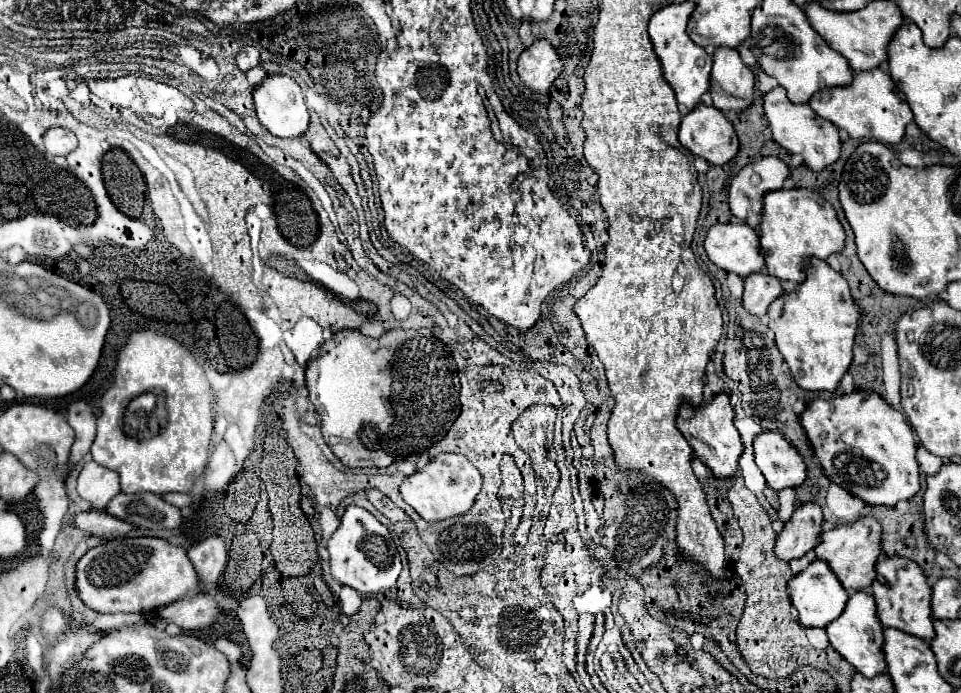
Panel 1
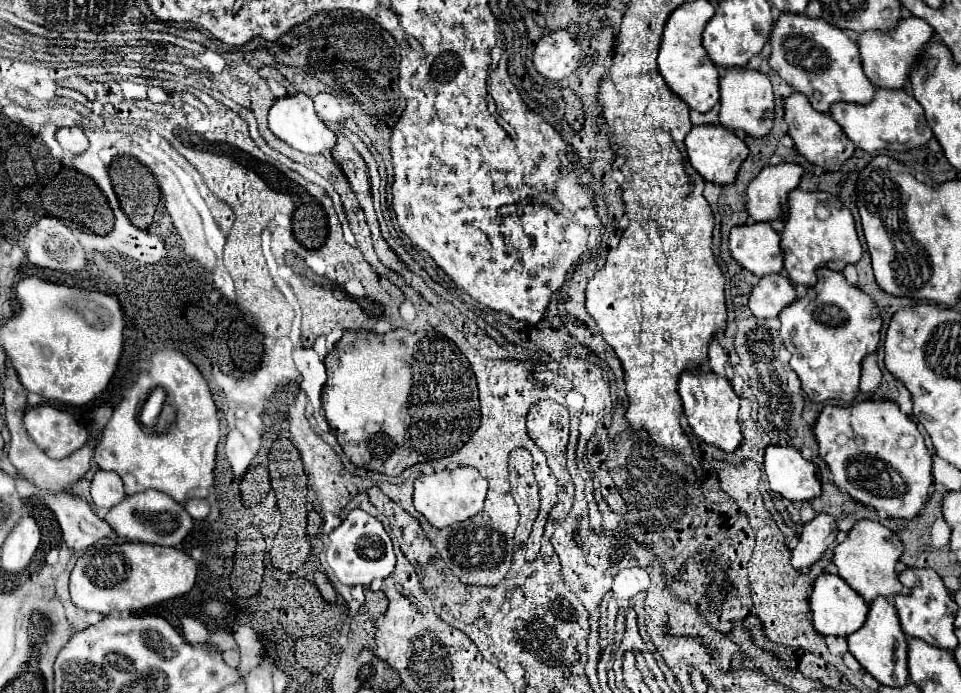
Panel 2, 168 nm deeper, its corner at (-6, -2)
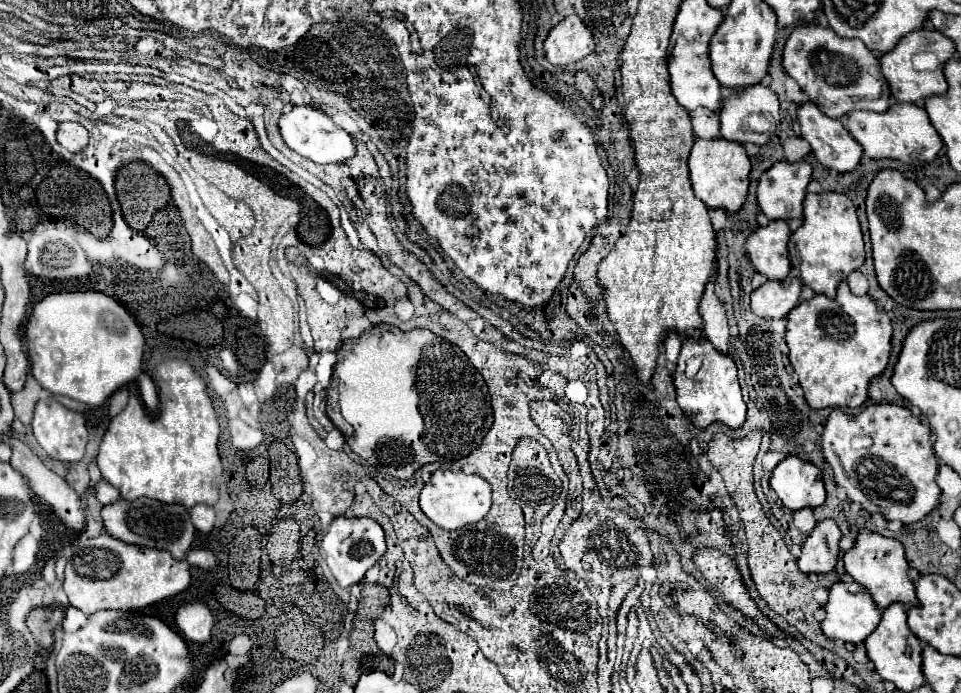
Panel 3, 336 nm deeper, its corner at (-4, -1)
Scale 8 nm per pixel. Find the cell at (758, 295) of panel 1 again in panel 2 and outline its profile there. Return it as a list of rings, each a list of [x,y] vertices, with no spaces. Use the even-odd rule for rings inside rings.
[[[766,275],[752,289],[748,307],[758,319],[778,317],[778,313],[796,299],[794,293],[794,285],[786,275]]]

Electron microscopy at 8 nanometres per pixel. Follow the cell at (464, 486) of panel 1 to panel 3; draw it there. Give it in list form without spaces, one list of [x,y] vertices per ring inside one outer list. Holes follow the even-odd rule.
[[[436,470],[430,480],[424,484],[420,494],[420,508],[422,512],[440,528],[444,530],[458,530],[472,522],[482,520],[490,506],[490,484],[478,476],[478,474],[464,474],[464,472],[448,472],[448,470]]]

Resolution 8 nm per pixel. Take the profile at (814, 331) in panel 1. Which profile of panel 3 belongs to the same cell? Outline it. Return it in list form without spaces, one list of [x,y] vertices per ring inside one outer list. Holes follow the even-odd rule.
[[[846,282],[838,286],[836,300],[830,300],[826,296],[814,296],[812,300],[800,302],[796,308],[788,314],[788,330],[786,330],[786,342],[790,346],[790,362],[794,366],[794,372],[800,378],[800,386],[804,390],[806,402],[810,408],[860,408],[868,398],[868,386],[870,380],[880,376],[890,360],[892,352],[892,324],[886,312],[882,312],[876,302],[870,296],[854,296]]]

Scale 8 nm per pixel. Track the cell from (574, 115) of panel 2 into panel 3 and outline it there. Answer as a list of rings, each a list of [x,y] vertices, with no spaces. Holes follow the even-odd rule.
[[[579,72],[575,76],[575,86],[578,91],[596,108],[600,110],[604,106],[604,98],[602,98],[602,92],[600,92],[592,77],[586,72]]]

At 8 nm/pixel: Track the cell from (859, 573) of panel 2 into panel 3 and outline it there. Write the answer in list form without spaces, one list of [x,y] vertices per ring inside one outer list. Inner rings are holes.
[[[862,530],[858,534],[854,548],[844,554],[844,564],[846,564],[846,572],[872,594],[872,598],[880,610],[886,610],[894,602],[902,602],[908,608],[918,606],[918,600],[914,594],[914,584],[908,578],[910,566],[906,562],[904,548],[898,540],[880,536],[870,530]]]

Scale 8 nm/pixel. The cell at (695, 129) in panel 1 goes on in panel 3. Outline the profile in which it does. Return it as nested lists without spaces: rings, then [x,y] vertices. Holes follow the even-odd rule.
[[[696,138],[690,154],[690,180],[696,196],[712,210],[722,208],[728,214],[736,214],[746,202],[748,184],[750,184],[750,160],[742,144],[728,142],[724,138],[700,140]]]

